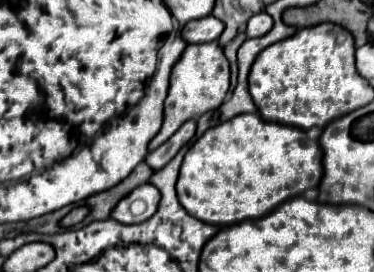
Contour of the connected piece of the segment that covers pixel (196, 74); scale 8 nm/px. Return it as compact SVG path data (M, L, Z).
M219 42L189 44L171 74L171 86L169 86L169 94L165 98L163 126L157 132L157 136L149 142L149 150L155 150L169 136L173 136L185 120L199 118L201 114L219 108L219 104L223 102L227 92L229 92L229 62L227 62Z

